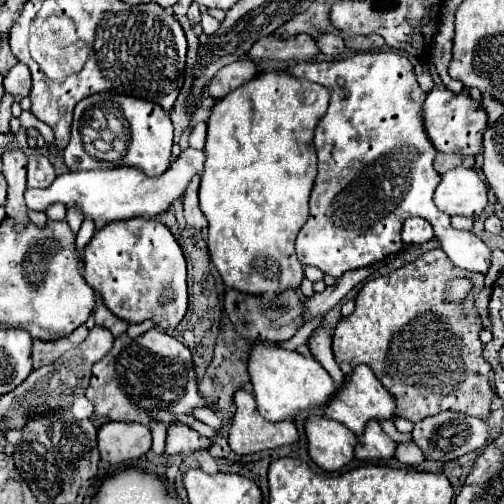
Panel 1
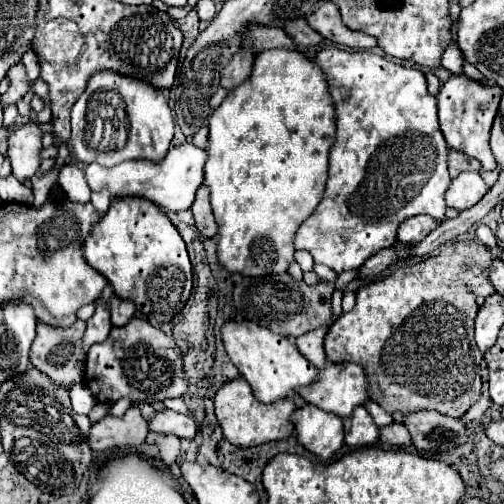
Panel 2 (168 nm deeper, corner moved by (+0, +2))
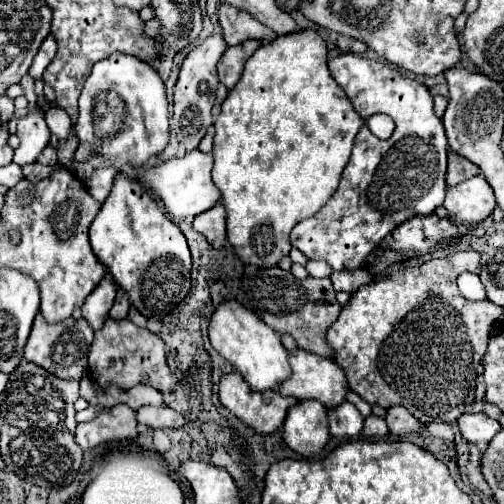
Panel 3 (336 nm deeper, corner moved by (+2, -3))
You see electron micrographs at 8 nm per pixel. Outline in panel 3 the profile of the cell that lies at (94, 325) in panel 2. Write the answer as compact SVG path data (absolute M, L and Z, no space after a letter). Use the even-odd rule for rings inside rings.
M105 274L105 278L97 284L97 288L85 298L81 312L83 312L83 318L89 320L93 330L99 330L103 326L103 320L107 318L107 314L113 306L115 292L117 292L117 284L115 284L113 276Z

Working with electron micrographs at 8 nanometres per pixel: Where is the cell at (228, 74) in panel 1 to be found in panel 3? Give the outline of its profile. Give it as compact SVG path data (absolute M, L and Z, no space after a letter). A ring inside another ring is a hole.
M247 40L247 42L241 42L237 46L229 46L225 50L225 54L221 56L219 60L219 66L217 66L217 72L219 72L219 80L231 90L237 80L241 78L241 72L243 72L243 66L247 62L247 58L251 58L251 54L261 46L263 42L259 40Z

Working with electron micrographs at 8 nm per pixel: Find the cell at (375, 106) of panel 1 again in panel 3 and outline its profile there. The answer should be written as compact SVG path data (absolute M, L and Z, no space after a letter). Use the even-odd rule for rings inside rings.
M341 54L337 58L329 60L329 70L335 82L345 90L349 100L353 102L353 108L357 114L367 120L373 114L387 114L395 118L395 132L389 140L379 140L373 136L367 128L367 124L361 126L359 134L355 136L353 154L349 164L345 166L341 184L333 198L311 218L301 220L291 230L291 244L299 248L307 258L311 260L325 260L331 264L333 270L357 270L363 268L365 258L379 246L379 242L395 230L401 222L421 216L421 214L433 214L437 206L443 204L445 198L445 172L447 172L447 136L443 130L441 120L433 112L433 96L425 84L419 80L405 76L401 70L379 62L369 60L355 54Z

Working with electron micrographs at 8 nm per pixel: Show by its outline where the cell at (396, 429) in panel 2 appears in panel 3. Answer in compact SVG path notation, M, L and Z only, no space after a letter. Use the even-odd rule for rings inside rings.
M369 416L369 418L365 418L365 424L363 424L363 436L365 438L373 438L373 436L385 436L389 432L389 428L387 428L387 424L385 424L385 420L383 418L377 418L377 416Z

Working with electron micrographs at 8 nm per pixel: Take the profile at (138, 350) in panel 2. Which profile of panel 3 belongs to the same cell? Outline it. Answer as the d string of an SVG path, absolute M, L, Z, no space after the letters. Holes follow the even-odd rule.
M105 318L101 330L95 332L95 340L89 352L89 376L101 388L115 384L117 388L133 388L135 384L149 384L159 392L173 390L173 376L169 374L165 344L147 328L135 326L131 320Z

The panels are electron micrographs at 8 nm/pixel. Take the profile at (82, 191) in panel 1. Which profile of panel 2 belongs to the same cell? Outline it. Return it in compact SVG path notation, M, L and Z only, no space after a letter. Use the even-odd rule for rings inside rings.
M183 143L179 147L169 149L167 157L161 163L149 161L123 161L115 167L101 167L99 163L91 163L85 167L85 179L91 191L107 189L111 199L121 197L143 197L161 207L163 211L181 211L189 209L197 187L203 183L203 165L205 165L205 149L199 149L191 143Z

